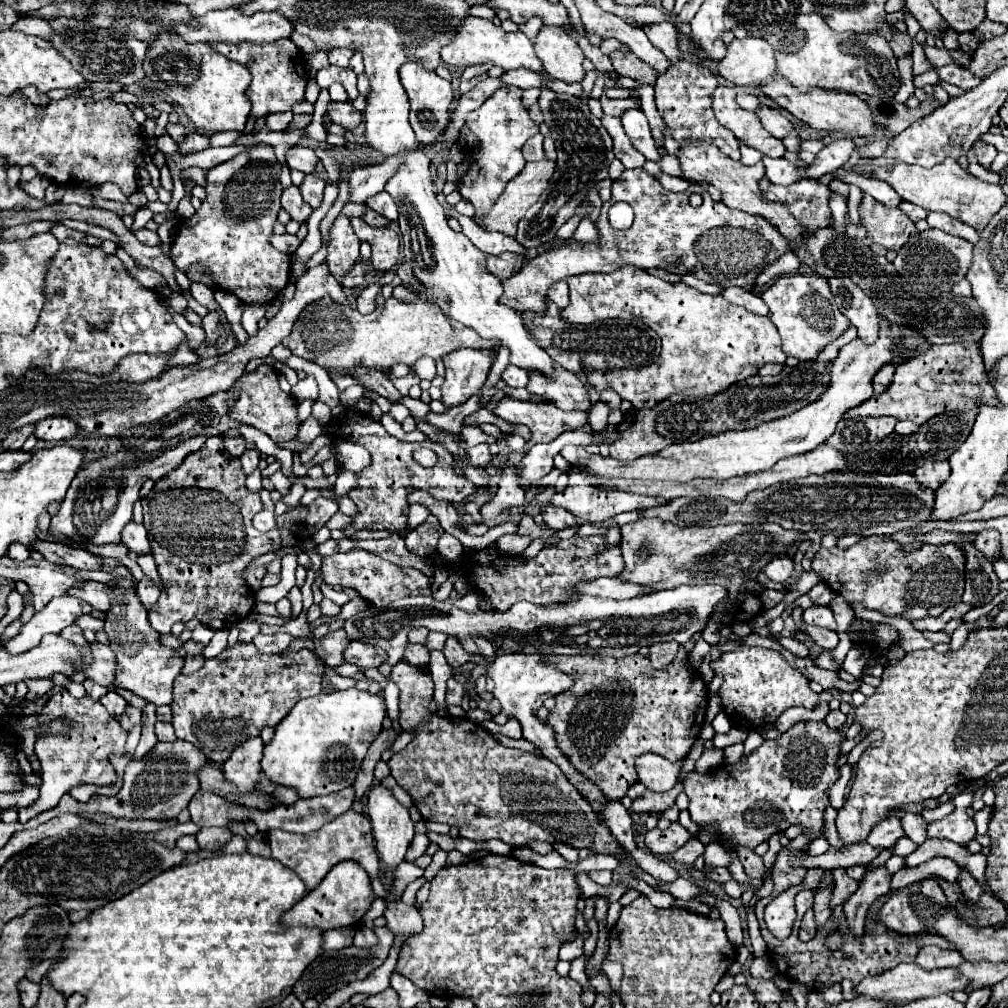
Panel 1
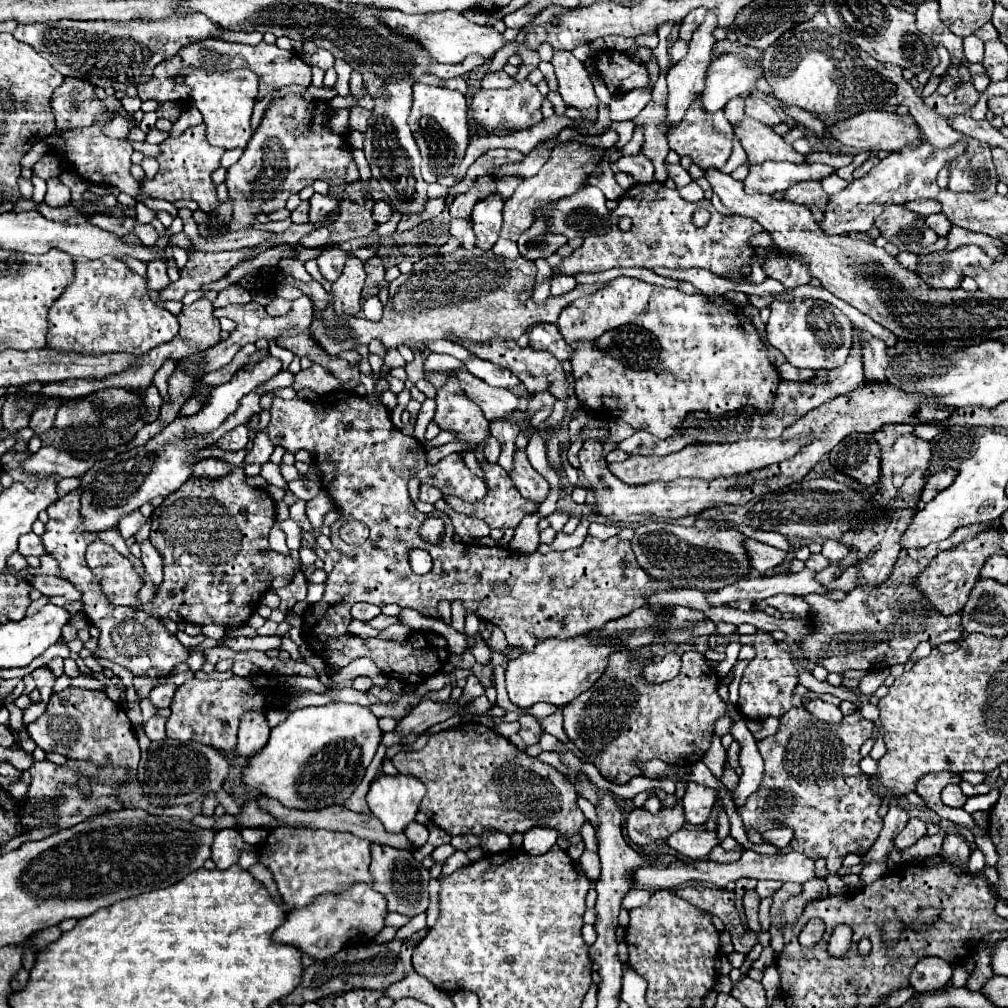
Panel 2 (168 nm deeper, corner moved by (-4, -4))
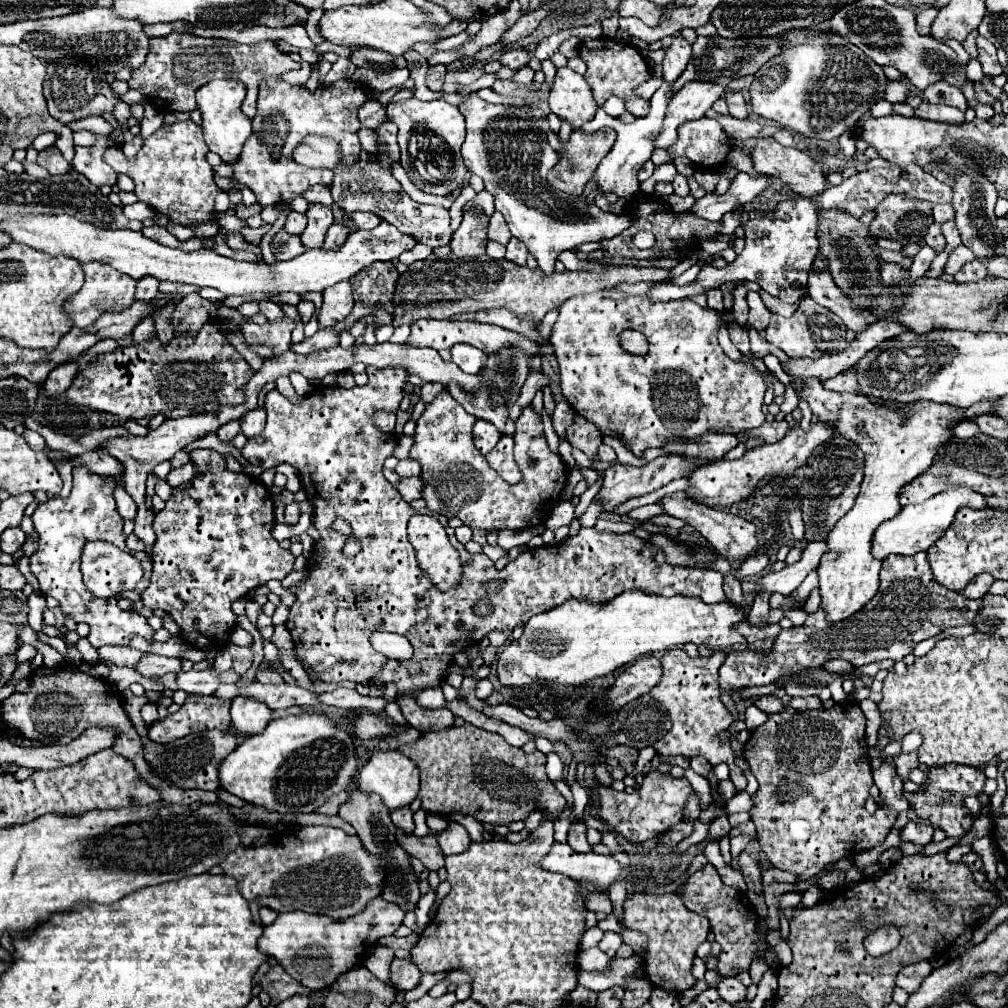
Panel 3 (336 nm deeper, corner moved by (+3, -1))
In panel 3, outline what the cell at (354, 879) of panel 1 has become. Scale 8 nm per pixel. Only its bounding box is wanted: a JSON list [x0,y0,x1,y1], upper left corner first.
[257,898,405,990]

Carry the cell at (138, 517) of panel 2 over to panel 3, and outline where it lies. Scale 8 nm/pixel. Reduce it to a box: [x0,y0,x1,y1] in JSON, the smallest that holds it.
[115,486,137,520]

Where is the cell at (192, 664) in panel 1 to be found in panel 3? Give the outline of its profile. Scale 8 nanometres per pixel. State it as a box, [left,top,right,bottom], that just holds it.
[137,654,181,678]

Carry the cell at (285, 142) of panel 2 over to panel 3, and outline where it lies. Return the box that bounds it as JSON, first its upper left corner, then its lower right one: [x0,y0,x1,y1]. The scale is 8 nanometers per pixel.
[231,76,369,206]

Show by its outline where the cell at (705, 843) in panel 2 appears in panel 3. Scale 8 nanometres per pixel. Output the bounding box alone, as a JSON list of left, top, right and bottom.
[707,814,731,840]

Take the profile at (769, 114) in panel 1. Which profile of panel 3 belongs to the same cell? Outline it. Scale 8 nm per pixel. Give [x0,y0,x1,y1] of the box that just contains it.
[725,92,749,118]

